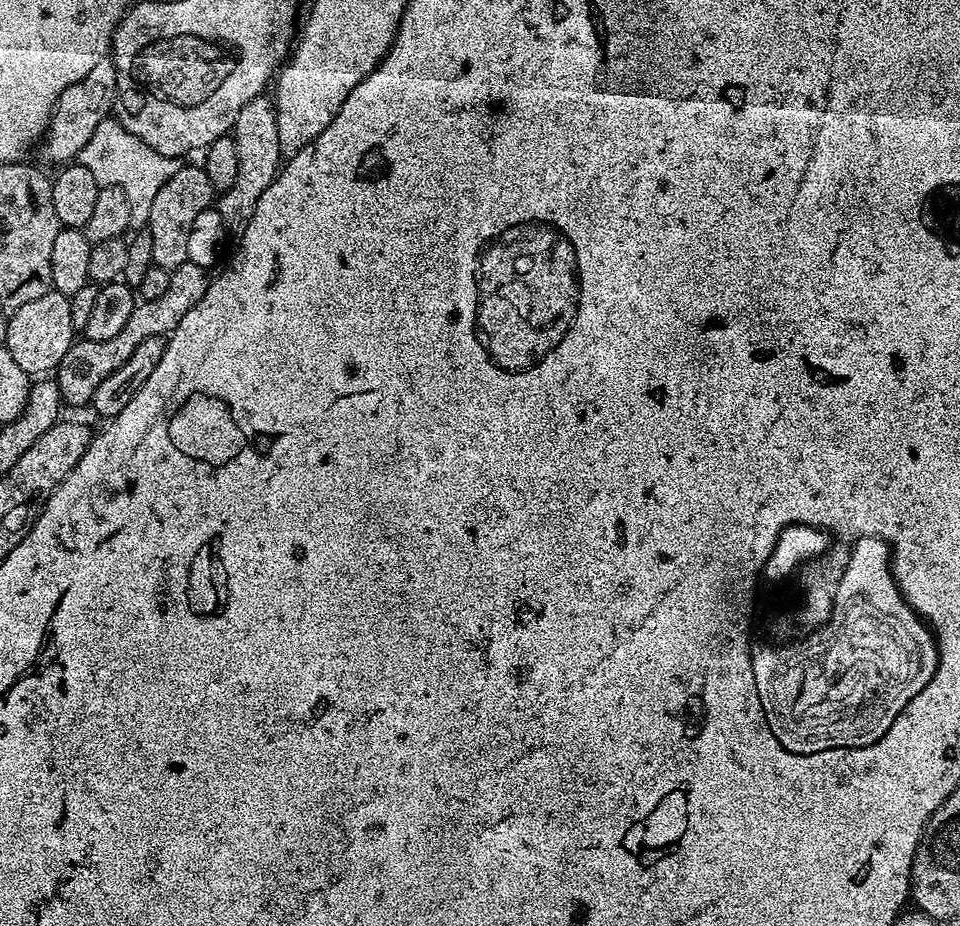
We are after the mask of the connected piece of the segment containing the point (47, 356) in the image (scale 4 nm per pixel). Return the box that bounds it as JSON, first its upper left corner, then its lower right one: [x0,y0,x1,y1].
[2,290,74,378]

